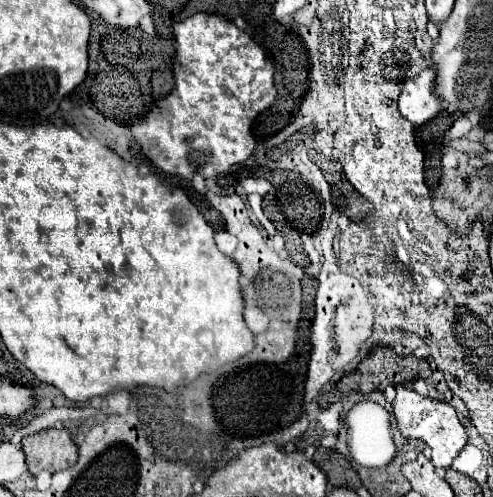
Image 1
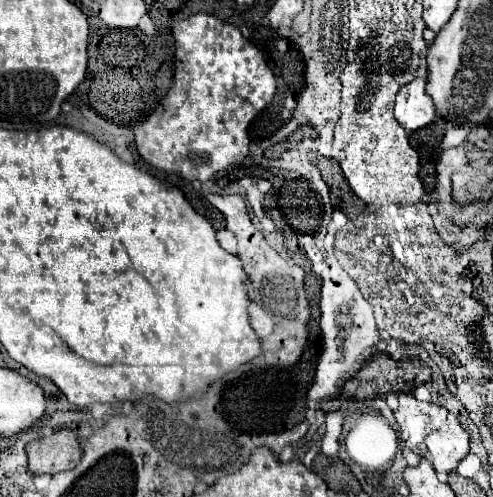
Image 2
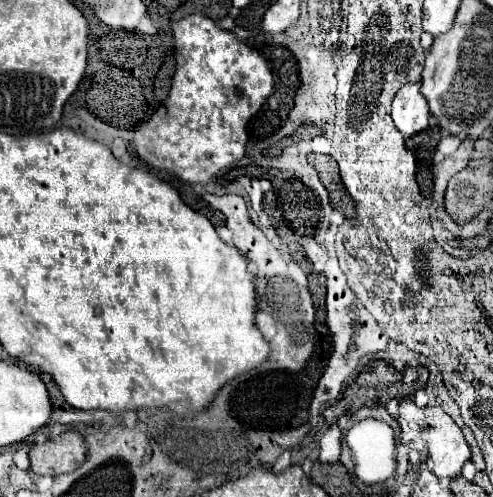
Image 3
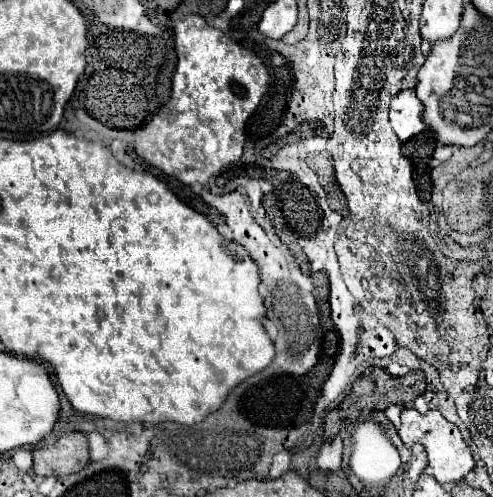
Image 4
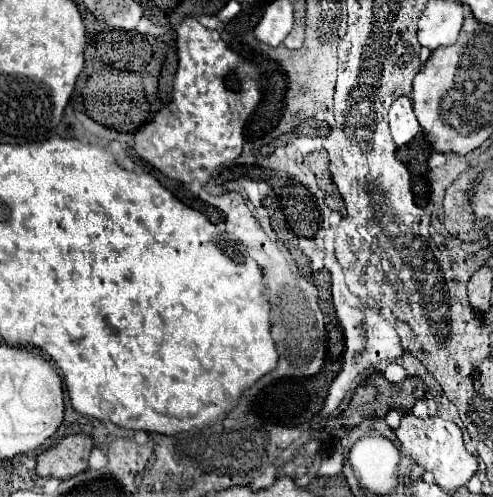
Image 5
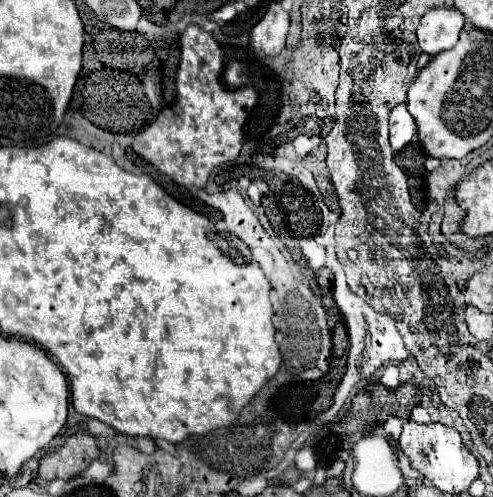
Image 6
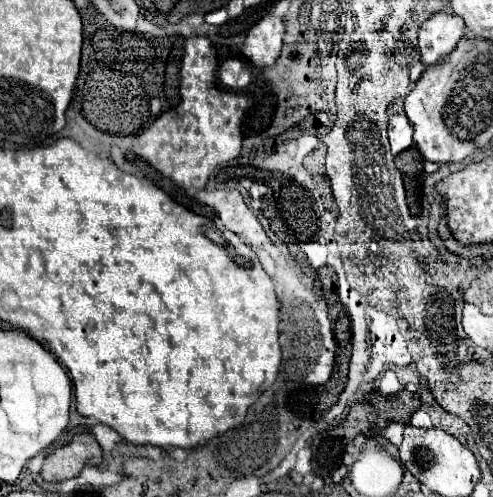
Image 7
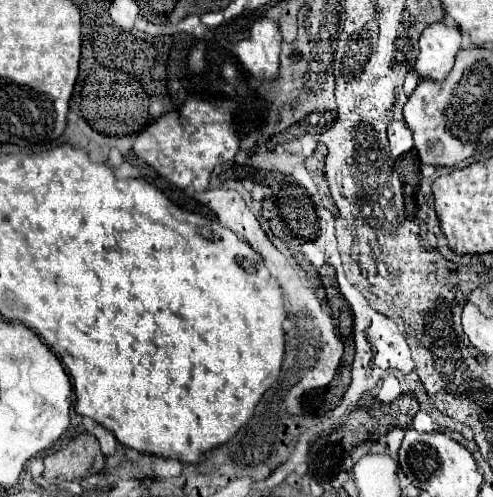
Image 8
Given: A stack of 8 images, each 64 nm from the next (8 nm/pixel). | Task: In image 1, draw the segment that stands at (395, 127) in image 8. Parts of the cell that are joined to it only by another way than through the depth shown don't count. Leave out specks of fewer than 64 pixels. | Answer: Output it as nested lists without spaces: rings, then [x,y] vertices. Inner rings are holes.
[[[424,68],[420,74],[410,78],[404,84],[404,90],[398,98],[398,110],[404,118],[414,124],[424,124],[432,120],[440,110],[442,104],[440,96],[436,96],[436,68]]]

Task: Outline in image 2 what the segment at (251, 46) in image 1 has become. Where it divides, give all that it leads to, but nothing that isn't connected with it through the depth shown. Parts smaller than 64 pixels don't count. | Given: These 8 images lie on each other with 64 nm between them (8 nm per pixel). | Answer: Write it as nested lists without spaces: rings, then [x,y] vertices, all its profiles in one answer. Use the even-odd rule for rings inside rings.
[[[192,14],[186,20],[172,20],[174,32],[174,76],[168,94],[162,98],[158,108],[142,124],[134,128],[136,146],[140,156],[154,168],[164,172],[174,172],[188,182],[206,182],[215,174],[230,169],[242,162],[250,152],[248,126],[256,114],[260,114],[276,94],[276,78],[268,66],[266,54],[254,46],[242,32],[222,22],[212,14]]]

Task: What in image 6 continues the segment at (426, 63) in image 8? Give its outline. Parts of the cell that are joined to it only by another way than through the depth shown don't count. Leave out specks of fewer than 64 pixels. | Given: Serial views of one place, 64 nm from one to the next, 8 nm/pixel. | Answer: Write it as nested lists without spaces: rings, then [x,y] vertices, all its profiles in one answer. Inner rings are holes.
[[[430,8],[422,16],[416,32],[422,52],[436,56],[438,52],[452,48],[458,42],[458,34],[464,28],[464,24],[466,20],[464,16],[460,16],[460,12],[456,12],[456,8]]]

